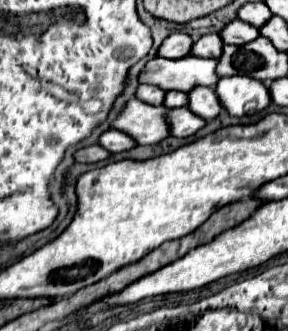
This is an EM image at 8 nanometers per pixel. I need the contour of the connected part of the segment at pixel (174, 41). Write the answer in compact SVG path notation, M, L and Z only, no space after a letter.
M174 32L172 36L168 36L168 38L164 40L164 44L162 44L160 50L158 50L158 56L162 56L162 58L172 58L172 60L184 58L184 56L190 54L192 44L194 44L194 40L192 40L188 34L184 34L184 32Z

